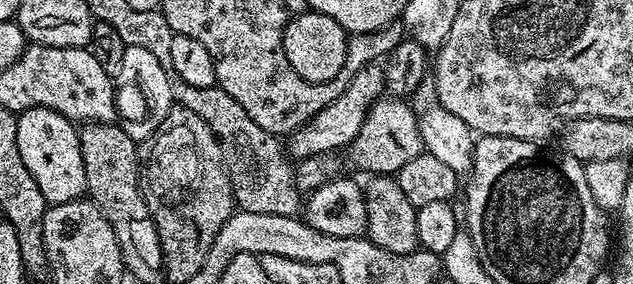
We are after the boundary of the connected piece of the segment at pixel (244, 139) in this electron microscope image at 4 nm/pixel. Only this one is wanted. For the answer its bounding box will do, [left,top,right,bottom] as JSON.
[174,79,302,216]

